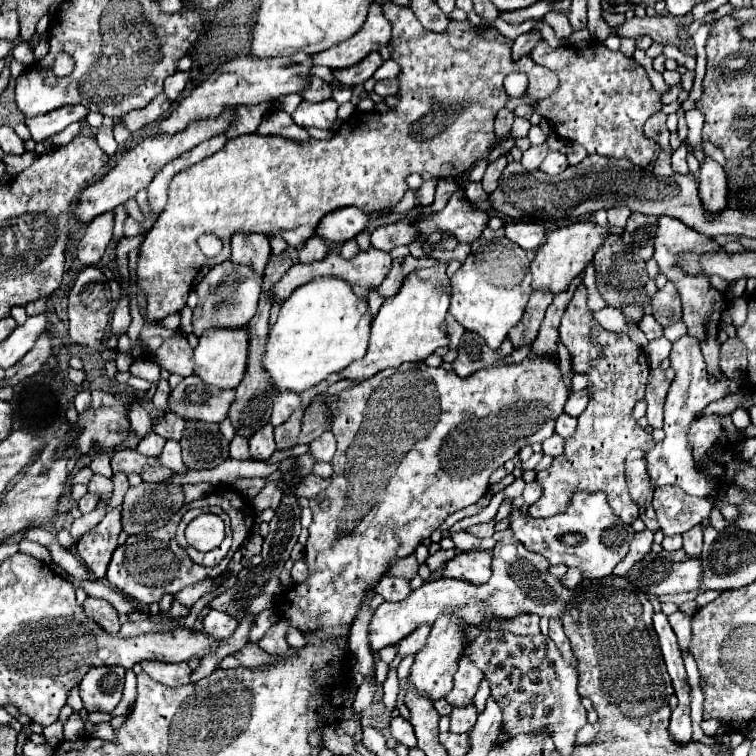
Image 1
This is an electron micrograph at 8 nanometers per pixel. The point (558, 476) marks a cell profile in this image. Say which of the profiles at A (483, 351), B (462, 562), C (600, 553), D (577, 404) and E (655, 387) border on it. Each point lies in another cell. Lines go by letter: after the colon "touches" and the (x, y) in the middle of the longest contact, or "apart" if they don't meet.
A: apart
B: apart
C: touches (572, 501)
D: touches (586, 403)
E: touches (646, 382)

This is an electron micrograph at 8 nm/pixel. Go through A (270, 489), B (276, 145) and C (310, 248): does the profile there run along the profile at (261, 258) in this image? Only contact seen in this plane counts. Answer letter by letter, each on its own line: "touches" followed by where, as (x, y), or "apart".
A: apart
B: touches (244, 232)
C: apart

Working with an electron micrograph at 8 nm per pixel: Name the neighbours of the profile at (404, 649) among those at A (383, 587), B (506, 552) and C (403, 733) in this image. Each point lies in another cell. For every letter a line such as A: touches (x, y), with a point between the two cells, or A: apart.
A: apart
B: touches (412, 632)
C: apart

